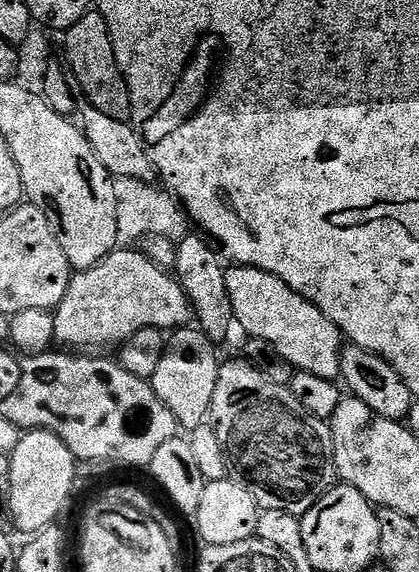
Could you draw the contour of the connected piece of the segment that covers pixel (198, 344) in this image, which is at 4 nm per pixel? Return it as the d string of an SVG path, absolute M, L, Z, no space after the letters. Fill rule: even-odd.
M181 327L167 338L162 355L162 363L158 363L158 371L150 378L152 390L170 407L174 415L177 426L186 427L185 430L191 431L198 426L205 424L209 420L212 412L212 400L214 399L214 387L218 383L218 371L221 362L216 361L217 346L203 333L199 327Z

